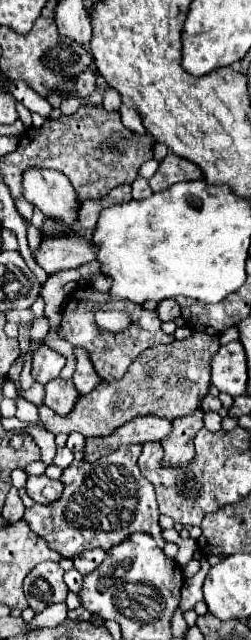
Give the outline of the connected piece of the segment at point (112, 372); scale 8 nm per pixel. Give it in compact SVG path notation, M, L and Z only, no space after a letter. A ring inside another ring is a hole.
M80 289L74 295L68 297L66 309L64 309L64 317L62 317L62 329L60 329L60 337L66 339L68 343L82 347L90 353L90 359L94 363L96 373L104 379L104 381L114 381L124 377L128 365L148 347L160 345L160 343L172 343L174 335L168 335L160 329L160 319L154 311L144 311L140 305L128 303L128 301L116 301L110 295L96 291L96 289ZM112 309L122 309L132 317L132 327L124 333L108 333L108 331L100 331L98 325L94 323L94 313L96 311L112 311Z

